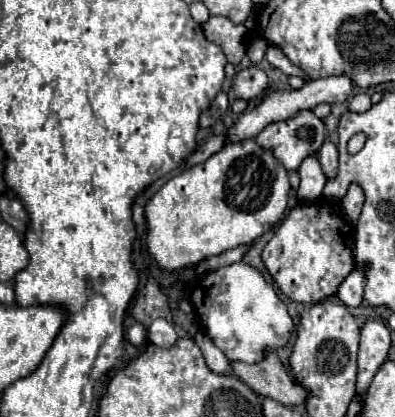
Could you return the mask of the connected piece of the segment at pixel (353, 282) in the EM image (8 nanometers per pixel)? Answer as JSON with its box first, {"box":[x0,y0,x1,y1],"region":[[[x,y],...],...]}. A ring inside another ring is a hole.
{"box":[337,269,365,307],"region":[[[353,269],[339,285],[337,297],[347,307],[359,307],[363,301],[363,289],[365,289],[365,275],[363,269]]]}

